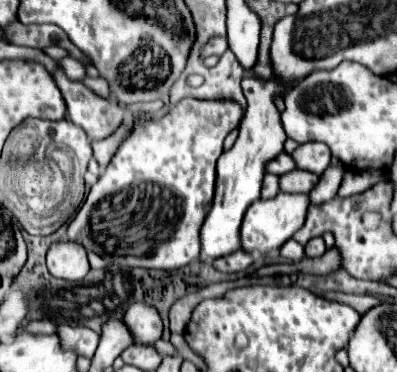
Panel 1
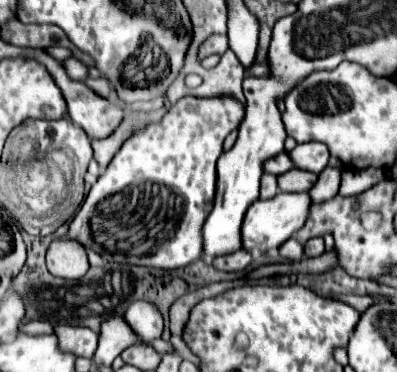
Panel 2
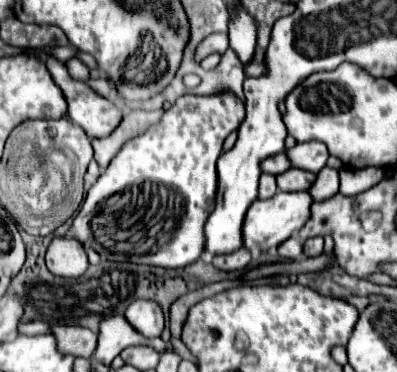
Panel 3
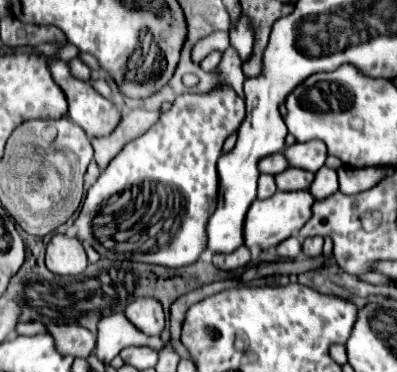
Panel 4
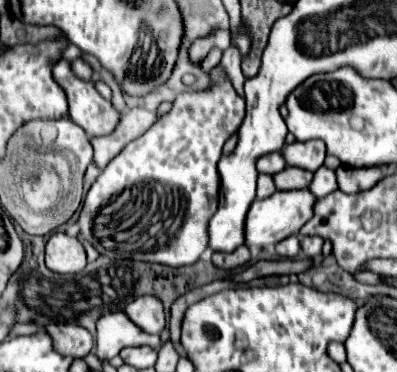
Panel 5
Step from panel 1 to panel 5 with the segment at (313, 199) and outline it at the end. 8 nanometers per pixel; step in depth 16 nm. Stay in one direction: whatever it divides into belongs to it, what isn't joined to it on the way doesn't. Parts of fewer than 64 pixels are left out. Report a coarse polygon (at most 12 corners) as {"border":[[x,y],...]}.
{"border":[[320,168],[310,192],[320,200],[338,190],[336,172]]}

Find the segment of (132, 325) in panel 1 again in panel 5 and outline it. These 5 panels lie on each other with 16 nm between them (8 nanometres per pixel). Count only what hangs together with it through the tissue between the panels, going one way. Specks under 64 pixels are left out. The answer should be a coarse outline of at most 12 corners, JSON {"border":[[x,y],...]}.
{"border":[[152,296],[124,312],[146,334],[160,334],[164,308]]}

